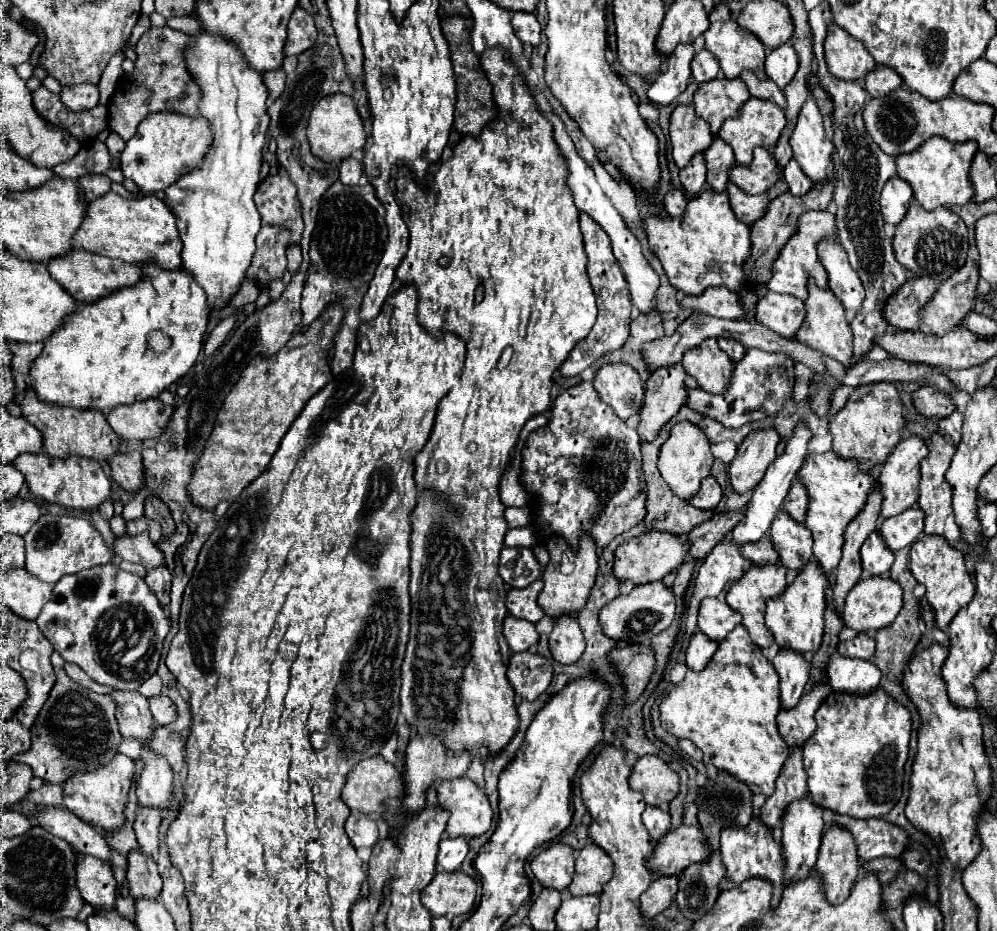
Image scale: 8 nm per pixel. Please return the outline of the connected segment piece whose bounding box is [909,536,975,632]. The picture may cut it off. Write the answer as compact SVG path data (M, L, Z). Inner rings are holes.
M923 536L923 538L915 540L909 550L909 570L915 576L915 580L927 588L925 598L931 604L931 608L935 610L935 624L937 624L937 628L941 628L945 632L945 628L949 626L953 616L965 604L969 604L969 600L973 598L973 592L975 592L975 584L971 580L971 574L965 568L963 554L957 548L945 544L945 540L941 536Z

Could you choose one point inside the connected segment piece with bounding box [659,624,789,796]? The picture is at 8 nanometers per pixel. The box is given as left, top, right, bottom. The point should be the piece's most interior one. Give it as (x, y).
(729, 709)

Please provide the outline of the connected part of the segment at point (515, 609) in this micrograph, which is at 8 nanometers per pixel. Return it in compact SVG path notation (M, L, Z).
M535 580L533 584L529 584L527 588L513 588L507 592L507 610L509 614L513 614L515 618L525 618L529 622L539 622L545 612L539 608L537 604L537 596L543 588L543 580Z

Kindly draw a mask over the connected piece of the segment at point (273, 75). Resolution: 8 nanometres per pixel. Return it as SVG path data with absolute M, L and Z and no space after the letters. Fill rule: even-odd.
M277 68L277 72L265 72L263 80L265 80L265 86L269 88L269 102L273 102L275 98L281 96L285 88L285 72L283 68Z

